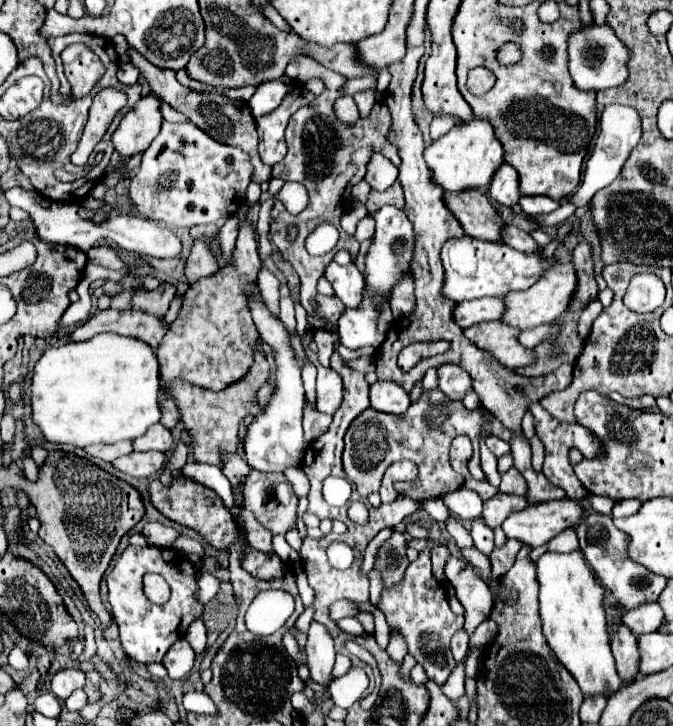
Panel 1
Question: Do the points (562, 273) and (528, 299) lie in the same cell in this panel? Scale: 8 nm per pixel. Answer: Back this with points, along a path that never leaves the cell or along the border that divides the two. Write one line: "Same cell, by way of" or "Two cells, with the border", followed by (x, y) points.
Same cell, by way of (547, 291)

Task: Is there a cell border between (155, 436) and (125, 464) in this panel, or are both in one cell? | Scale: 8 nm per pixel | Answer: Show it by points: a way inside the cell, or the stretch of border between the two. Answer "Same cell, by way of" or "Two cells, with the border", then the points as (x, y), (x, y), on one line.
Two cells, with the border (134, 451), (159, 451), (169, 454)

